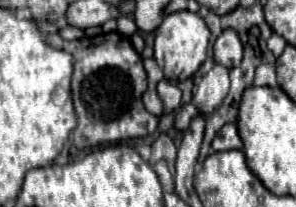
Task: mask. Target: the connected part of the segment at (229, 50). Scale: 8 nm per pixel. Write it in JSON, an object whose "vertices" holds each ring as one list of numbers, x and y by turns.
{"vertices":[[225,30,213,44,213,56,215,56,215,62,225,68,239,66,243,58,243,46,237,32]]}

